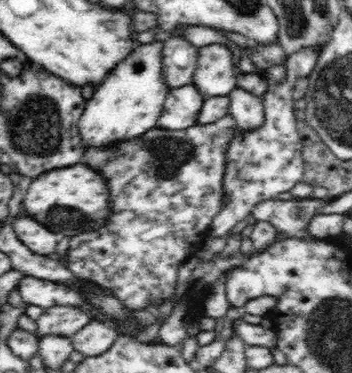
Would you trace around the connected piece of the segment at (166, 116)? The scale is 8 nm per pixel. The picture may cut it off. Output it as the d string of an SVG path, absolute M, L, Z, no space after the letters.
M183 85L183 87L169 90L163 111L156 121L156 127L181 131L181 129L197 125L199 109L203 105L204 98L193 85Z

